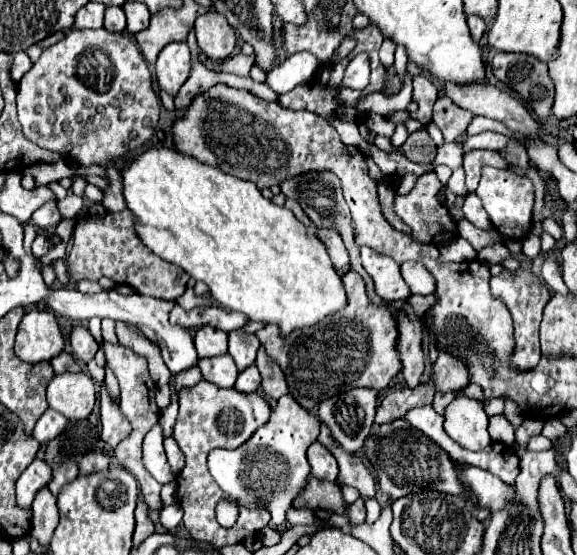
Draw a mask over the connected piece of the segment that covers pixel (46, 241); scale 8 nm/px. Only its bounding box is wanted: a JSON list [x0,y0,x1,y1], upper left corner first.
[31,234,55,258]

